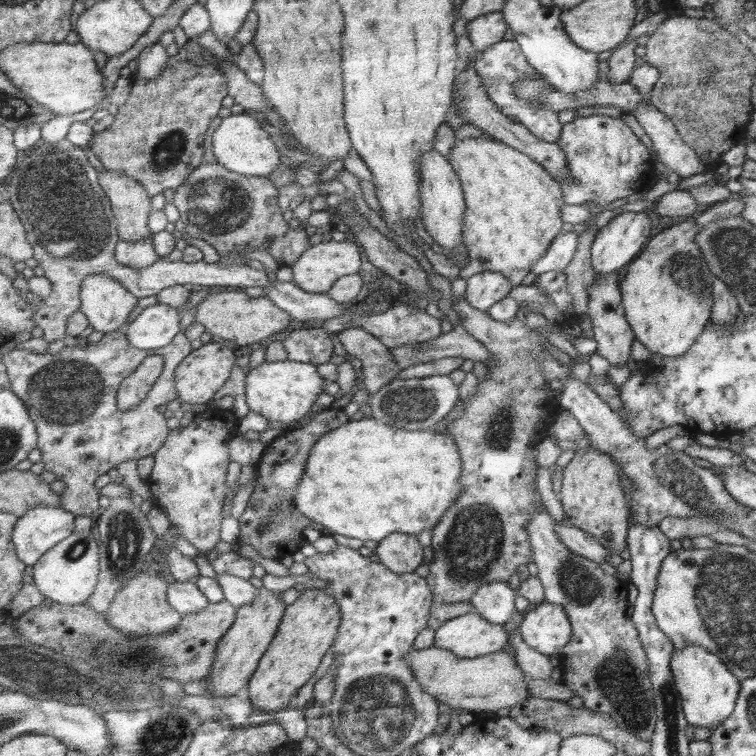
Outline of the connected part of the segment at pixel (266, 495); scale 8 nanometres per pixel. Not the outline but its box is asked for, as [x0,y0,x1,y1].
[238,405,349,562]

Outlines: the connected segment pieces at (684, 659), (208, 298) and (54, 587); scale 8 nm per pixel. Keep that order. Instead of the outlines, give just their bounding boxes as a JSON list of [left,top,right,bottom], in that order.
[[669,645,740,732],[194,291,292,349],[33,531,100,604]]

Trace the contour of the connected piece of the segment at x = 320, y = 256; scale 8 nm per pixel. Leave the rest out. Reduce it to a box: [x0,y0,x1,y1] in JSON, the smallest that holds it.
[291,239,361,294]

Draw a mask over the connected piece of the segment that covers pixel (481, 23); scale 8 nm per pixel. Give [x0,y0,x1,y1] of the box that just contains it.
[468,12,509,52]

